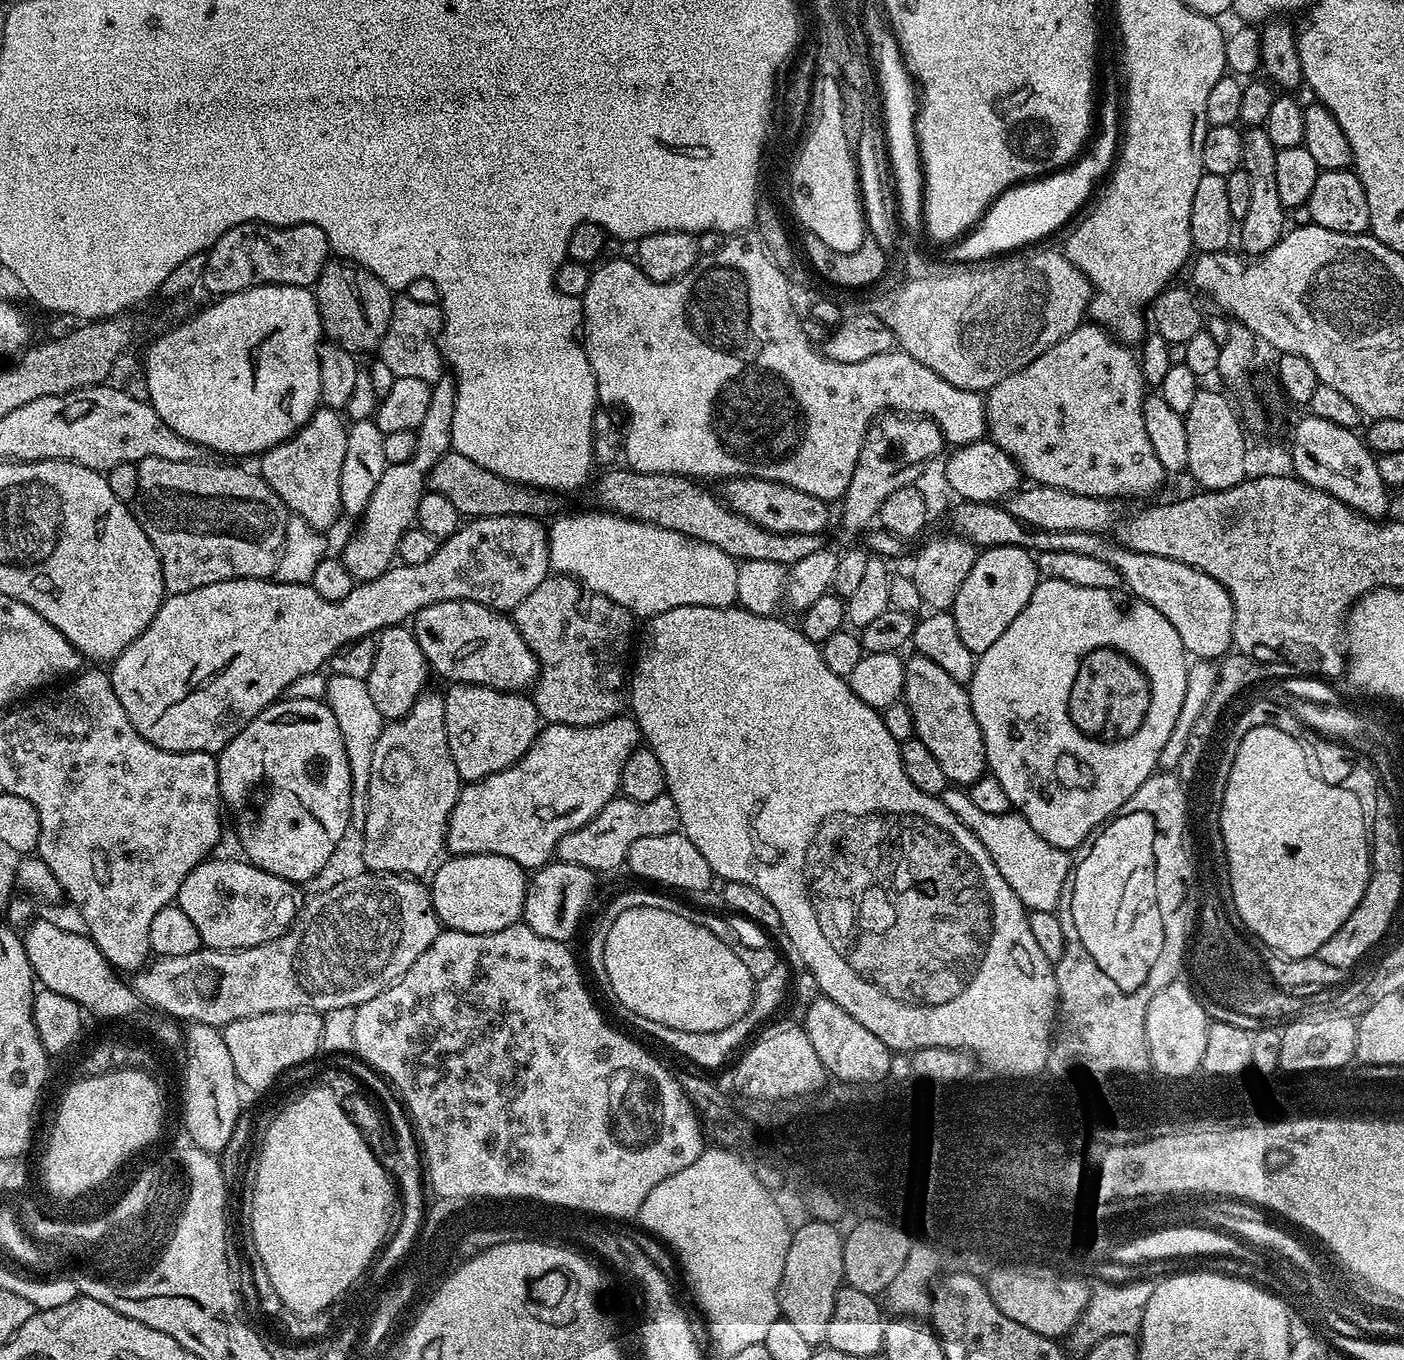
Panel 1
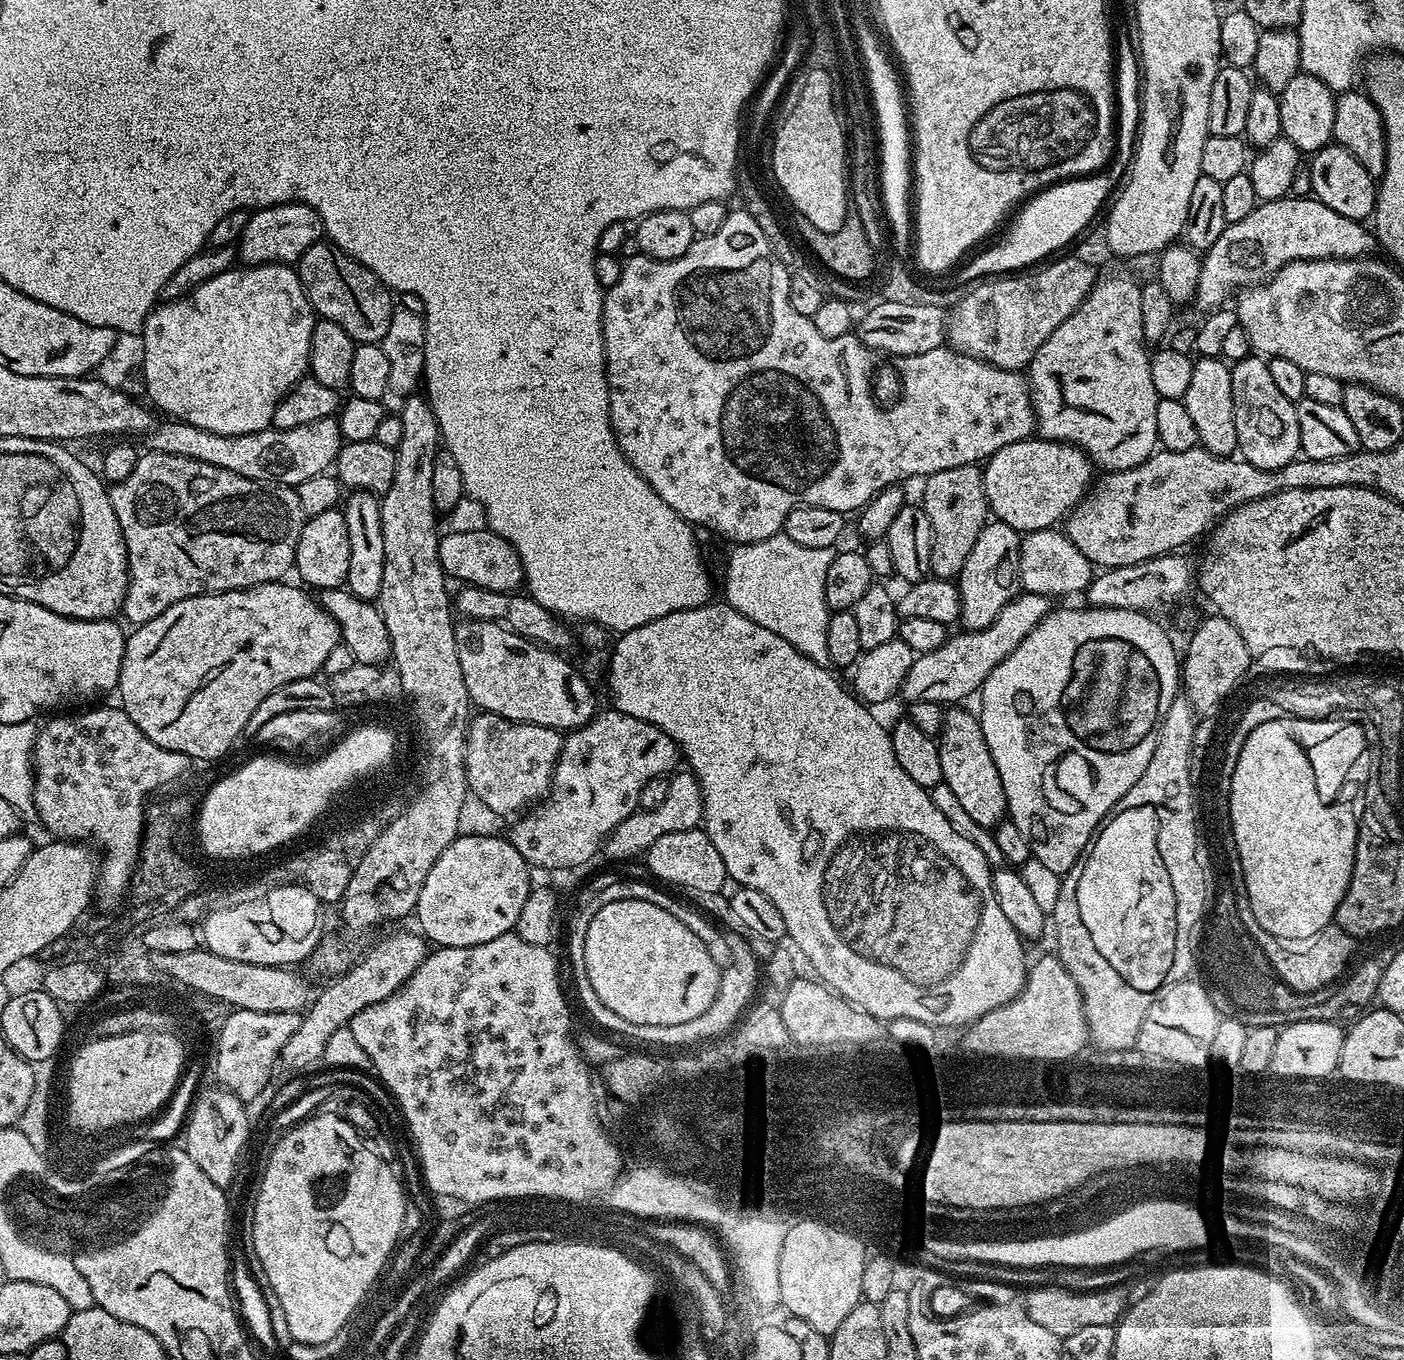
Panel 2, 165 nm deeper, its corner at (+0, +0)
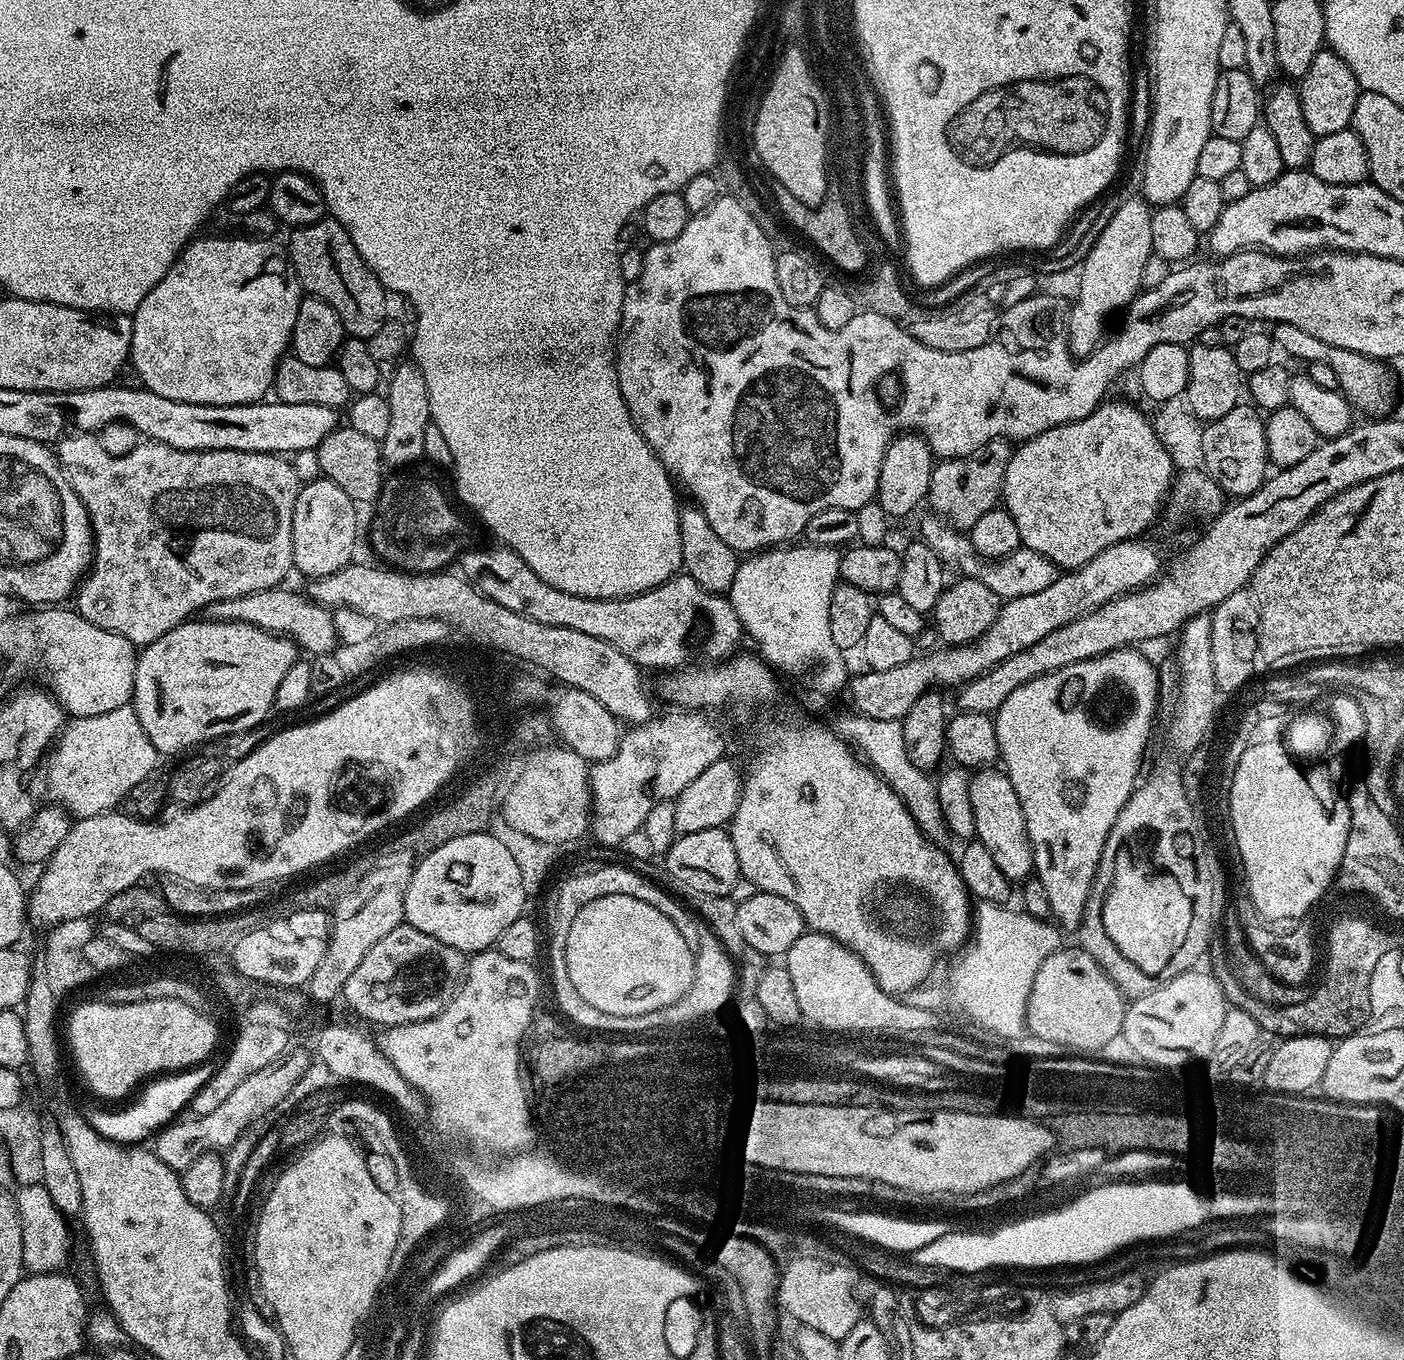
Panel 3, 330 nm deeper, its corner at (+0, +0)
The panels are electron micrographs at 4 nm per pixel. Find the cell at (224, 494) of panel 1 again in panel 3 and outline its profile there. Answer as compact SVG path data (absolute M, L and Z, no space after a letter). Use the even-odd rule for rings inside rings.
M68 435L58 444L60 467L92 523L92 567L74 593L74 608L82 618L143 646L211 604L278 588L287 581L288 571L294 568L294 502L302 487L291 459L242 450L183 452L151 442L141 442L125 456L115 456L102 450L99 435Z

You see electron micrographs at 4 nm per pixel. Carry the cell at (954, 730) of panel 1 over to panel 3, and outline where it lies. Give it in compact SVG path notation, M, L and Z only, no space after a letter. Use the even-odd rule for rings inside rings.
M980 770L969 779L968 785L970 810L974 814L975 839L980 840L986 850L990 850L990 858L994 858L998 870L1002 870L1008 881L1027 880L1034 872L1034 854L1026 830L1026 814L1022 814L1022 802L1018 802L1018 794L1014 794L1010 778L1000 770Z

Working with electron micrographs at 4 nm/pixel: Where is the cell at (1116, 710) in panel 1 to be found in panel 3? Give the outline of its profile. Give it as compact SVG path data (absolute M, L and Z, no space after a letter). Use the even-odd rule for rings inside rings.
M1132 646L1116 648L1113 652L1104 652L1089 660L1067 664L1057 672L1042 674L1022 686L1018 686L1018 690L1014 690L1014 694L1010 694L1010 698L1006 698L1006 702L1002 702L1000 709L994 713L996 738L1000 751L998 760L1001 765L1004 763L1002 771L1010 778L1010 782L1014 786L1014 794L1018 794L1018 802L1022 802L1022 814L1026 814L1026 830L1034 854L1034 862L1032 863L1034 875L1042 882L1042 890L1046 890L1046 902L1050 902L1050 910L1052 911L1051 919L1065 933L1075 933L1080 927L1088 895L1098 870L1098 862L1102 858L1102 846L1106 846L1106 838L1110 834L1110 826L1114 826L1117 809L1120 808L1124 798L1131 796L1137 787L1136 775L1140 772L1140 763L1144 760L1144 751L1147 750L1148 739L1152 736L1152 719L1156 716L1160 678L1157 665L1152 665L1142 653L1135 652L1136 650Z

